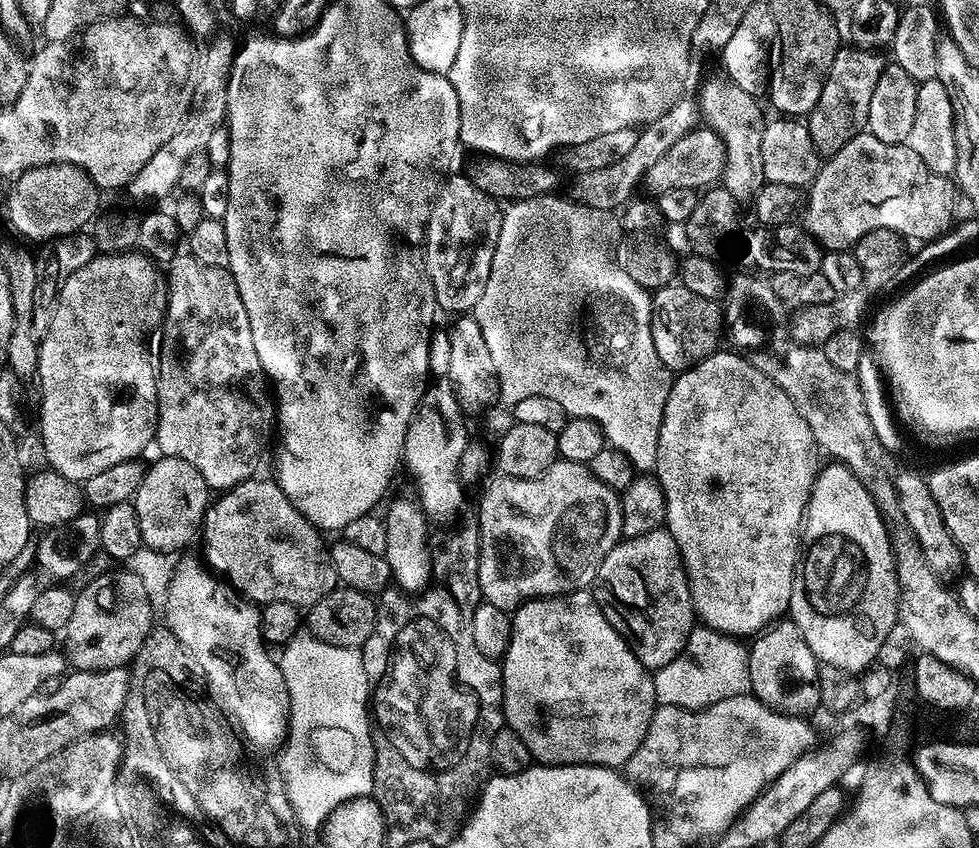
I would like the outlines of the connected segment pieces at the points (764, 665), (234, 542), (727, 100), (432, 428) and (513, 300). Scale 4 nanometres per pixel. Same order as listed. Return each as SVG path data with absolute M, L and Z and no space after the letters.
M781 618L775 621L751 641L748 648L748 665L750 666L751 695L761 700L766 707L782 713L783 716L801 718L811 717L811 712L821 707L817 658L810 650L810 646L806 646L798 626L790 618Z
M253 478L244 480L238 486L227 489L227 491L221 495L224 497L222 497L217 504L215 501L214 506L209 507L208 511L205 512L204 523L202 525L202 540L204 536L204 548L208 554L209 560L207 560L207 563L209 564L209 567L219 573L221 577L226 578L227 583L231 584L241 596L251 600L252 603L257 606L263 606L277 600L278 602L292 603L299 610L307 610L312 607L314 602L318 602L326 594L333 592L338 586L336 571L332 565L331 555L326 551L326 544L324 548L323 538L325 539L325 537L322 535L321 529L315 528L315 526L288 501L286 494L280 489L280 485L276 483L275 479L260 479L261 478Z
M723 74L710 77L700 88L699 115L707 127L718 133L725 150L722 186L730 190L730 194L738 202L751 201L766 184L762 170L762 134L766 116L760 113L760 103L757 97L734 86L734 82Z
M436 382L424 389L424 399L420 401L420 407L416 410L416 416L410 422L408 433L404 439L404 455L402 457L403 467L408 467L412 480L416 483L416 492L420 495L418 507L429 521L452 520L460 503L464 500L465 485L458 474L459 459L470 439L470 433L466 425L464 411L458 406L451 387L444 382Z
M508 206L503 209L504 221L502 230L498 234L498 246L494 250L494 262L490 266L490 278L486 282L486 290L482 290L482 298L478 298L474 309L478 326L482 326L482 338L486 338L486 347L490 349L490 362L494 362L500 387L499 403L511 406L522 402L522 398L530 398L538 394L545 398L554 398L554 402L562 402L562 410L566 410L569 417L577 416L598 422L598 426L604 432L605 441L622 454L626 454L626 458L630 458L633 469L644 474L651 473L656 467L658 434L674 376L665 368L662 358L658 358L658 350L654 350L652 297L649 289L638 286L638 282L634 282L634 278L630 278L630 274L626 274L624 267L616 261L612 235L615 234L616 228L618 232L617 217L611 212L583 206L532 207L536 206Z

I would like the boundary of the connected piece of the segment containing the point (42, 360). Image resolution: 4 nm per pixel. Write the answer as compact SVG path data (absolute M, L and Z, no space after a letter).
M136 250L97 254L63 280L52 325L39 341L40 440L51 471L83 482L117 462L137 459L140 451L153 443L158 418L158 368L153 357L148 357L148 335L163 325L168 286L161 269Z

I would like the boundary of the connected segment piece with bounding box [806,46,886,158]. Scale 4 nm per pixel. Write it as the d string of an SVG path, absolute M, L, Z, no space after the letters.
M842 46L838 54L834 54L834 62L830 62L830 70L824 79L822 94L818 94L818 102L806 117L806 125L810 138L821 157L827 158L838 154L850 138L865 131L870 114L870 97L874 95L874 85L878 83L878 74L882 74L886 63L885 57L876 50Z

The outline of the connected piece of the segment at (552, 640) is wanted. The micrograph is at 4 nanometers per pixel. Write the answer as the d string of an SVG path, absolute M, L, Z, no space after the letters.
M581 590L569 592L561 596L542 596L534 600L526 600L519 608L511 613L512 637L510 646L502 658L502 671L504 674L504 719L507 727L514 729L518 738L526 742L530 749L533 761L536 764L593 764L603 768L623 769L624 763L638 748L648 726L650 718L657 710L656 687L652 681L653 673L638 662L638 658L630 650L630 646L610 622L606 622L606 614L598 606L591 591Z

